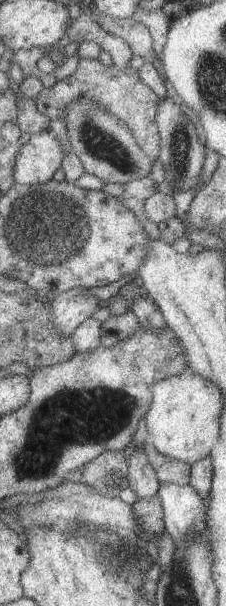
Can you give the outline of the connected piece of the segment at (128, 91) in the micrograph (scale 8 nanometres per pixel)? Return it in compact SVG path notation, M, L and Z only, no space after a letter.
M80 59L77 70L69 77L59 80L53 88L44 88L34 102L36 108L49 120L63 118L63 110L70 101L80 97L96 101L107 108L114 117L123 122L136 137L141 149L154 161L159 158L161 138L157 127L157 104L160 98L138 76L133 68L120 70L116 65L106 67L100 59Z

